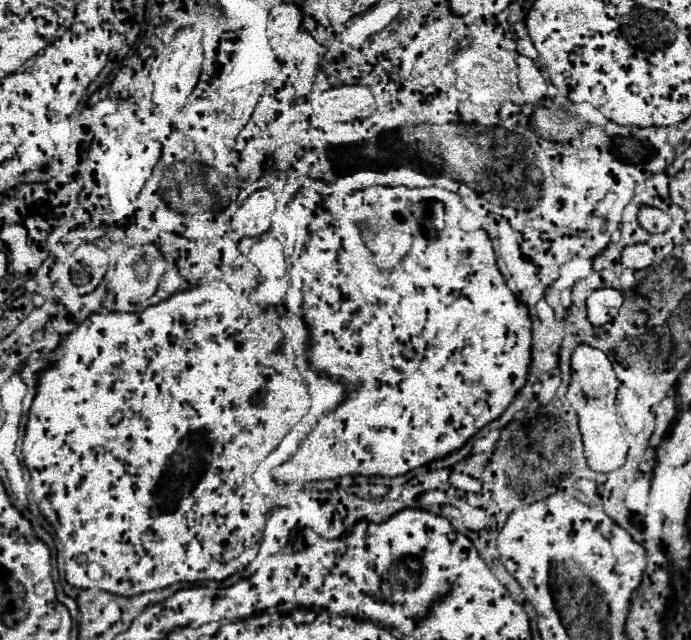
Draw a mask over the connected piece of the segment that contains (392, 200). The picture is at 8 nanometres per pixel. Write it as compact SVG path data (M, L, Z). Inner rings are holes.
M311 182L307 188L303 188L301 194L291 204L287 216L277 218L277 222L273 224L273 234L285 246L287 274L297 276L301 274L301 268L303 272L309 274L309 282L307 282L309 290L305 292L305 316L307 316L307 322L311 324L311 350L307 350L309 360L317 370L327 372L337 380L343 380L347 386L355 388L355 392L347 396L347 400L343 400L335 410L331 410L327 416L319 420L311 436L299 446L299 452L289 462L281 464L275 470L275 476L285 482L309 482L309 480L321 480L321 478L337 478L345 474L383 474L391 477L405 475L415 468L442 459L459 450L474 437L479 428L483 428L489 420L497 418L509 406L515 392L523 386L525 374L527 374L529 344L531 344L531 332L529 332L531 324L529 324L527 308L515 300L515 296L503 284L503 278L495 276L495 266L491 266L491 248L485 232L479 230L473 234L465 234L459 230L457 220L463 214L463 204L457 194L445 192L447 200L439 200L439 202L431 200L431 204L423 204L423 188L413 188L413 190L373 188L367 192L357 192L353 196L347 196L347 208L341 210L337 218L329 216L329 220L321 220L319 216L315 216L315 210L319 200L325 194L329 194L329 186L323 182ZM509 336L527 336L529 342L509 342Z

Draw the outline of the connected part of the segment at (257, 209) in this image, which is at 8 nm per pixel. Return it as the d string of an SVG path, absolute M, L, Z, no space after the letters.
M263 188L253 192L247 202L235 212L231 226L239 236L261 236L271 230L271 216L275 212L275 192Z

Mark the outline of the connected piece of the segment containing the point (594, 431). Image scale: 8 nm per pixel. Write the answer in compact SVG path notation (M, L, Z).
M577 344L569 360L569 372L571 372L571 380L567 388L567 402L573 408L573 412L579 416L585 462L593 472L613 472L625 462L627 442L621 432L617 408L613 404L617 392L617 380L611 362L601 350L589 344Z

